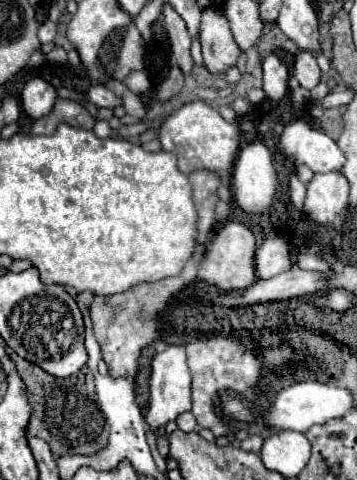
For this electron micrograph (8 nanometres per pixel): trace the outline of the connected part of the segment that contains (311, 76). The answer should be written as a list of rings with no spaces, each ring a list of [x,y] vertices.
[[[302,50],[296,56],[296,64],[294,64],[294,76],[298,78],[300,86],[312,90],[318,82],[320,82],[320,68],[316,64],[316,58],[312,52]]]

